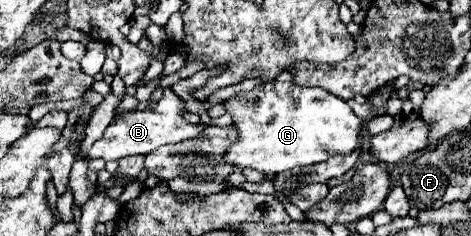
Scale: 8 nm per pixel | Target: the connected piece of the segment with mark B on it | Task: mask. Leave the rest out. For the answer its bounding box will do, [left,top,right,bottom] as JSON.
[85,88,205,162]

